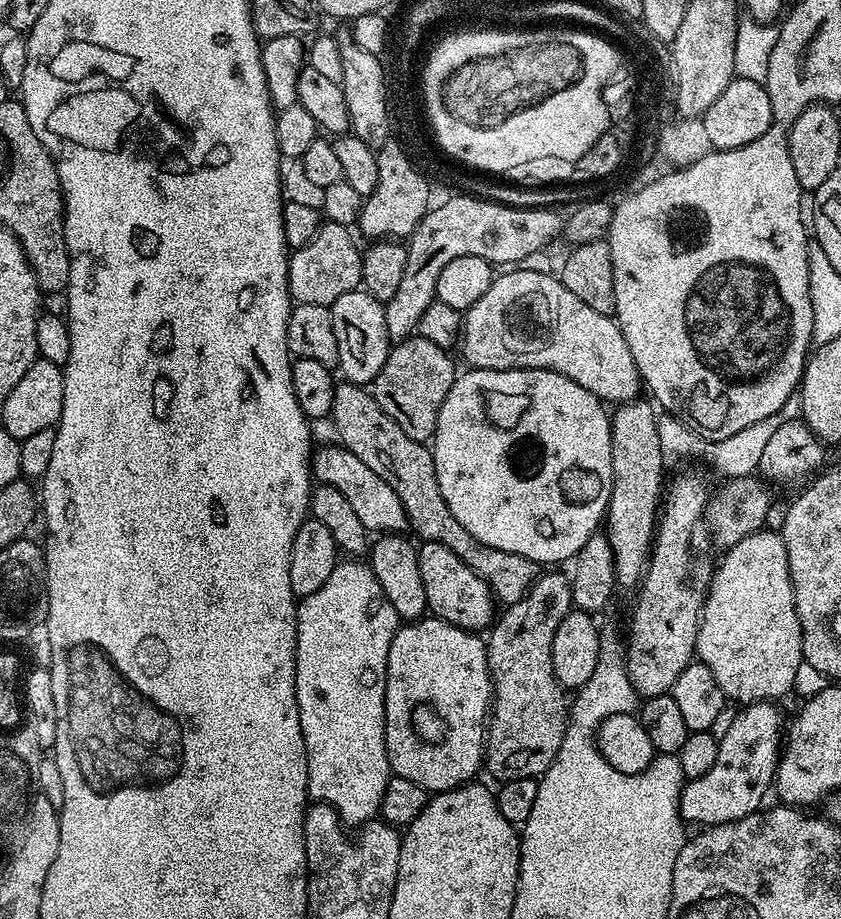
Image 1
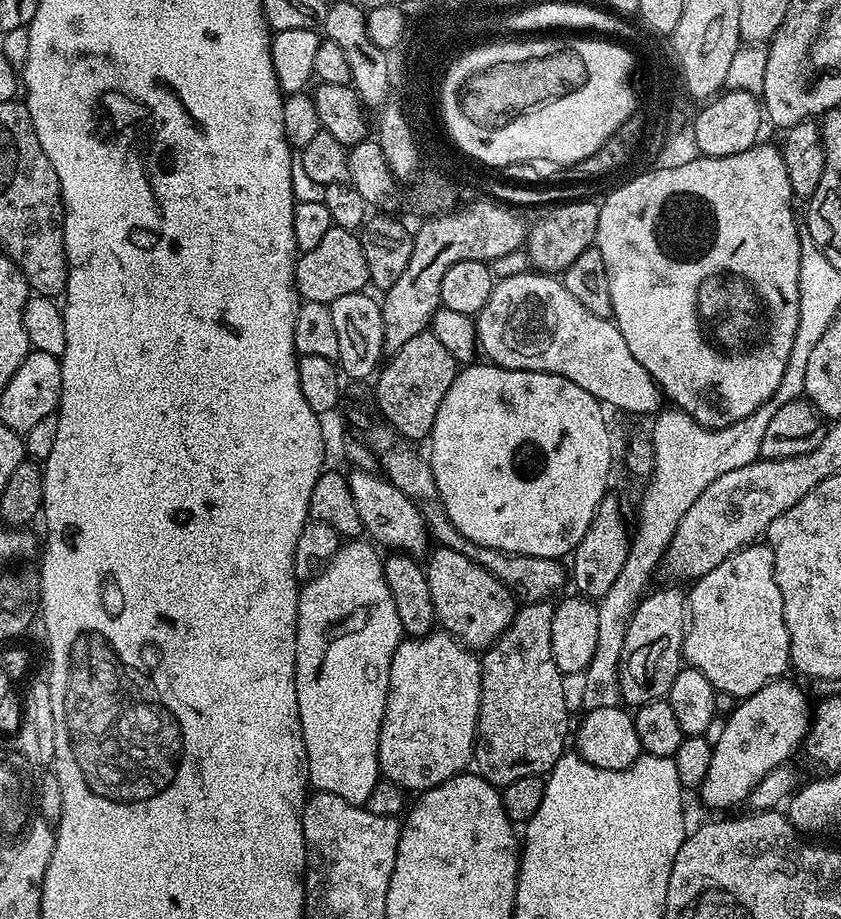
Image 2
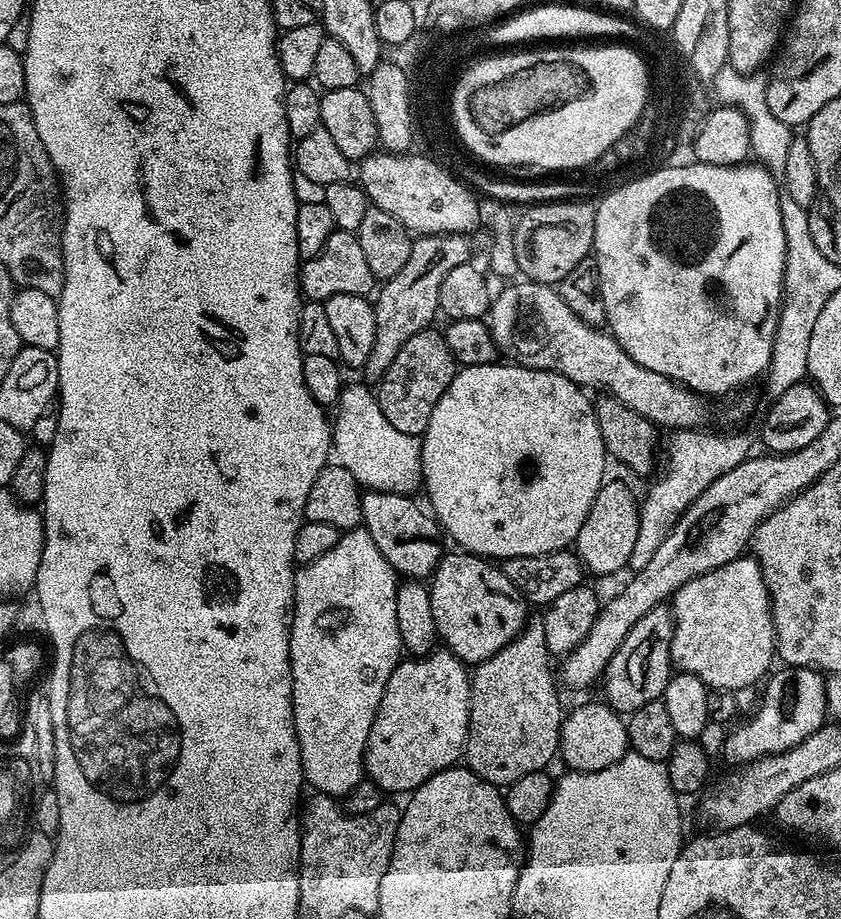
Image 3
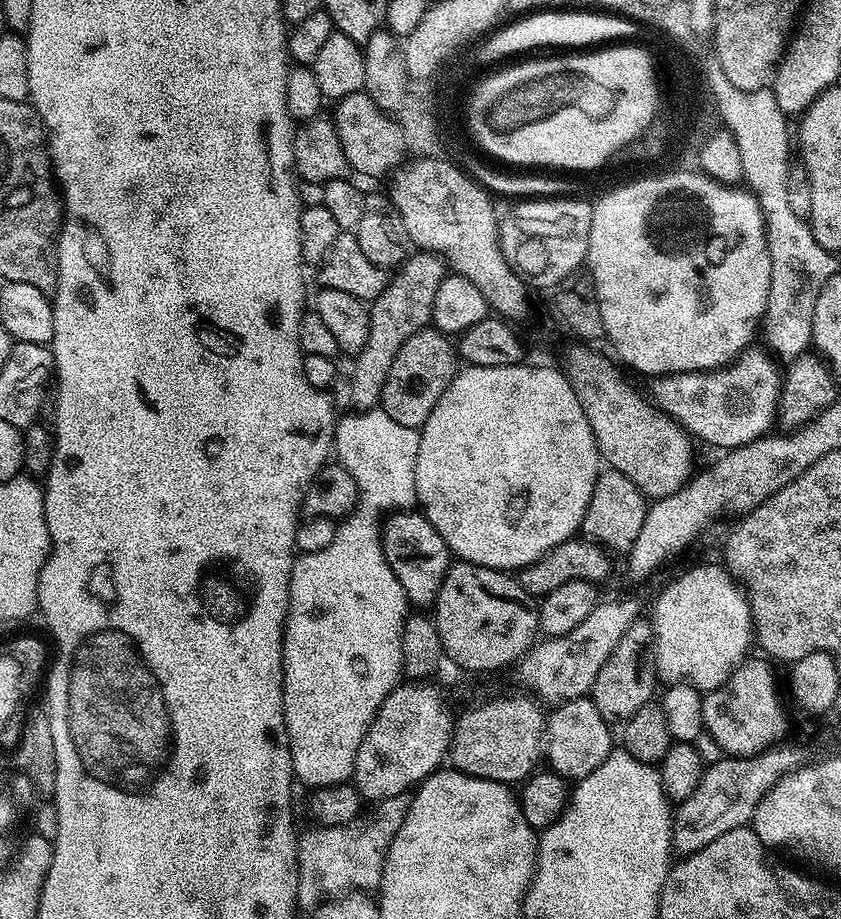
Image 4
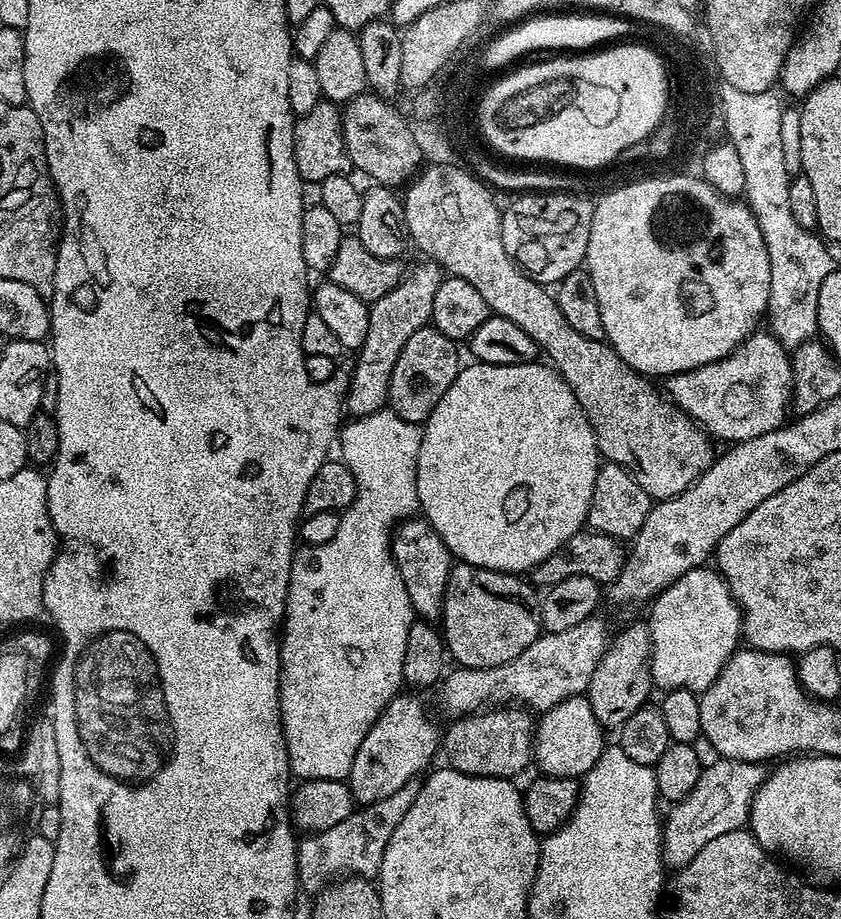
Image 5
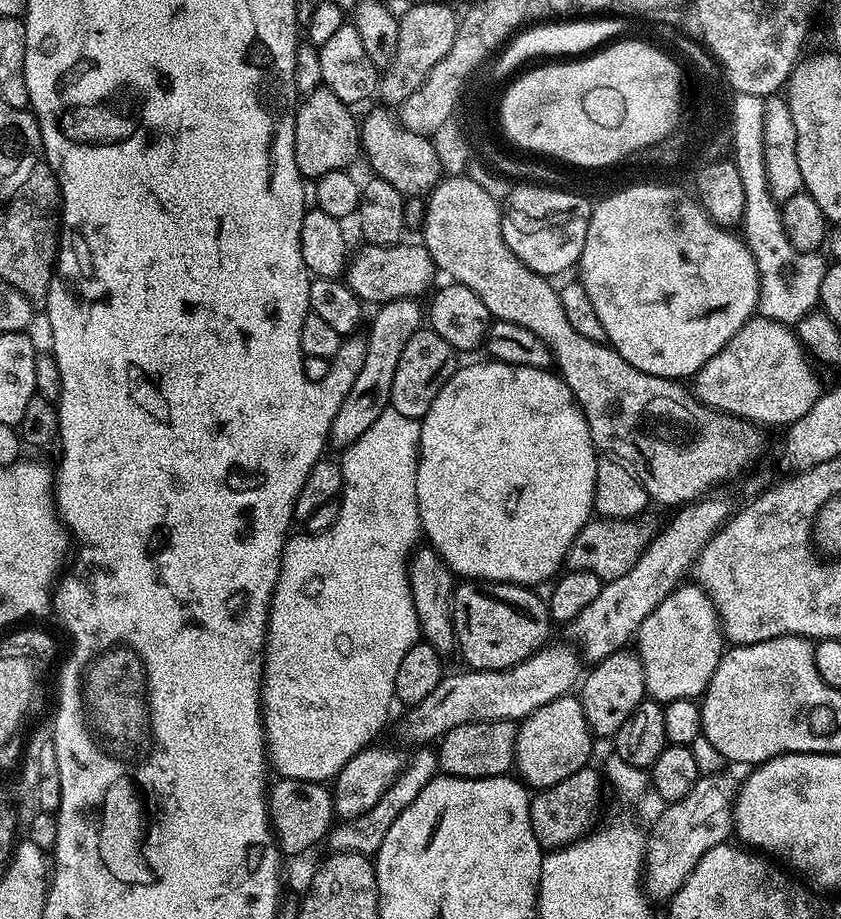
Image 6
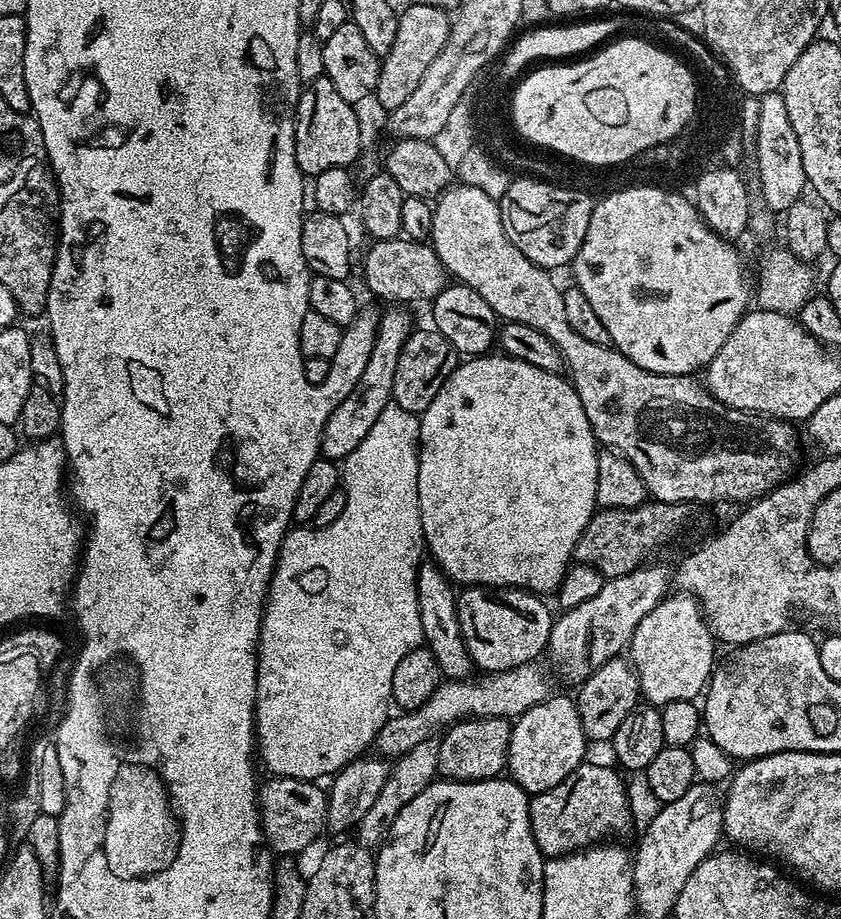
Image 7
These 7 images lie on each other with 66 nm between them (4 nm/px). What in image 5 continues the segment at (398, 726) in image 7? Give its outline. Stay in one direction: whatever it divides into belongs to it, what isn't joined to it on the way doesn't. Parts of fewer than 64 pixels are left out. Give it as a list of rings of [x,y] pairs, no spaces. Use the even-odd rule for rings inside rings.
[[[596,614],[578,622],[578,626],[570,626],[570,630],[544,632],[534,642],[530,642],[530,646],[526,646],[526,650],[522,650],[522,654],[518,654],[518,658],[510,658],[510,662],[502,662],[502,666],[453,667],[453,672],[449,671],[439,685],[439,688],[441,687],[440,708],[448,715],[448,718],[474,716],[477,712],[501,706],[523,706],[525,709],[543,714],[548,709],[558,706],[558,702],[562,702],[566,698],[574,698],[587,693],[590,678],[594,678],[594,670],[598,670],[598,662],[604,657],[609,643],[610,631],[608,632],[607,626],[599,620],[599,615]]]

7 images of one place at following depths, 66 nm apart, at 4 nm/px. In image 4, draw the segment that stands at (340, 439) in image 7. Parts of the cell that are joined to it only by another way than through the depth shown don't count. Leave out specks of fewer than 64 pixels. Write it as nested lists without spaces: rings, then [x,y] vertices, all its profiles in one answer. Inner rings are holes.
[[[423,250],[413,251],[412,255],[395,269],[394,275],[389,279],[388,285],[378,294],[378,298],[371,301],[368,317],[370,318],[370,338],[366,338],[366,346],[354,357],[356,364],[352,368],[352,400],[357,409],[374,408],[379,405],[382,386],[386,386],[386,374],[390,374],[390,365],[398,350],[402,350],[403,344],[418,330],[429,327],[432,324],[432,311],[434,310],[434,293],[438,286],[442,286],[446,275],[446,261],[443,256],[435,252]]]

